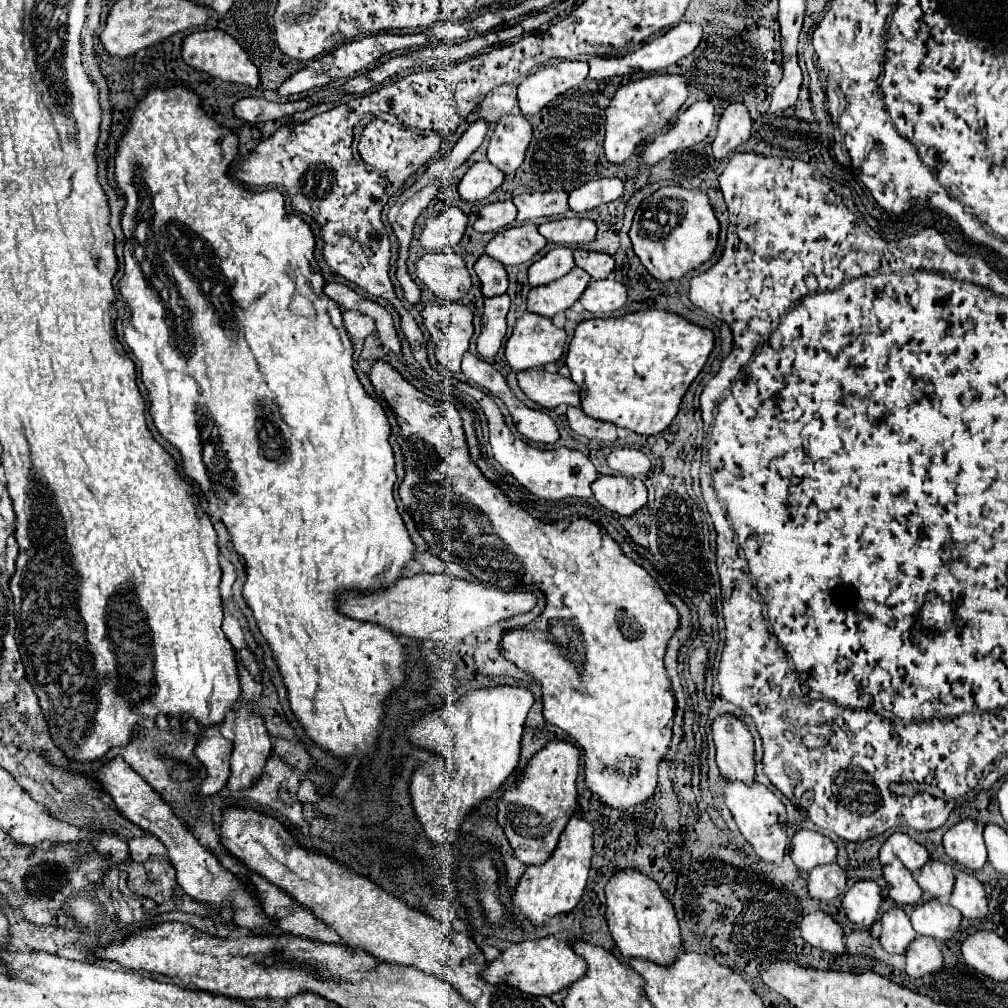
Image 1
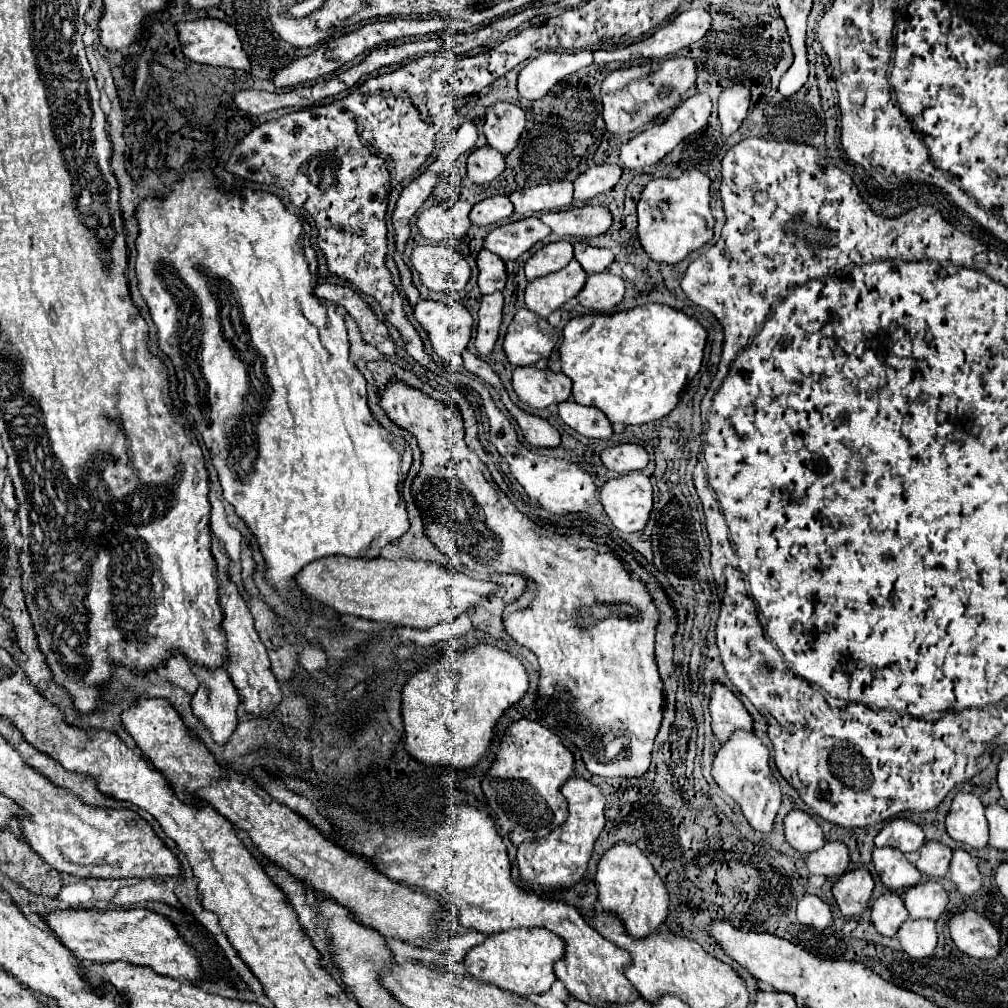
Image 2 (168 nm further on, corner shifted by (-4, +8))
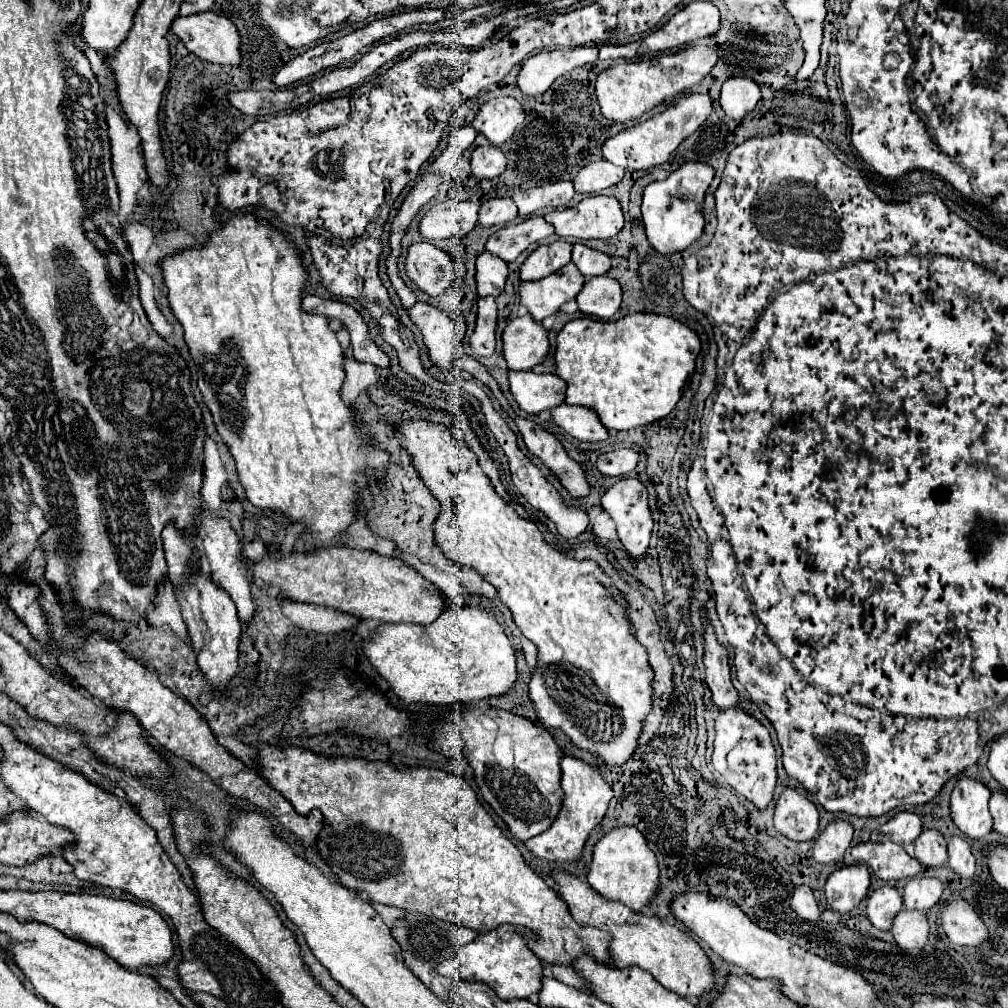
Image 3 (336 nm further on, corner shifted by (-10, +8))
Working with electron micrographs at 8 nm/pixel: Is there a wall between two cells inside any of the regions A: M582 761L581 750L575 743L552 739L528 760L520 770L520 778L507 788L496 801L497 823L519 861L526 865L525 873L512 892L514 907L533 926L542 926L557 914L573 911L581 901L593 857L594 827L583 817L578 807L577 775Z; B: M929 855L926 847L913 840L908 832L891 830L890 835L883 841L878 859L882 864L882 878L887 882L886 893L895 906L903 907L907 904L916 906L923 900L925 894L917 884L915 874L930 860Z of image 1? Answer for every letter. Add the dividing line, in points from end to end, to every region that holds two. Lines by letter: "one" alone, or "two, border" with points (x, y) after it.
A: two, border (578, 807), (570, 815), (546, 860), (526, 865)
B: two, border (882, 865), (893, 859), (898, 859), (914, 874)

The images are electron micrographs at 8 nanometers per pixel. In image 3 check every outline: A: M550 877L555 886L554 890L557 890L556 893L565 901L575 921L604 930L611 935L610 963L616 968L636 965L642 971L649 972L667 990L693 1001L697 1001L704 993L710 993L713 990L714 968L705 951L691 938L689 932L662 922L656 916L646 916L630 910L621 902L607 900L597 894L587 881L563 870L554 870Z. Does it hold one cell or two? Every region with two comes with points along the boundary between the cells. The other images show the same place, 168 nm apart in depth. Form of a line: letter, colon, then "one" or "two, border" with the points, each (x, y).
A: one

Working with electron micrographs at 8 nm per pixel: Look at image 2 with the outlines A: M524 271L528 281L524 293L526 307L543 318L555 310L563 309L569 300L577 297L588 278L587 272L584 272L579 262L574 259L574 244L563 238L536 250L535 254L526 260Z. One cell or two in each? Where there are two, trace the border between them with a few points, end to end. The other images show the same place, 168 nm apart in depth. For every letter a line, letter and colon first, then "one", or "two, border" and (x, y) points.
A: two, border (574, 259), (571, 259), (556, 271), (528, 281)

